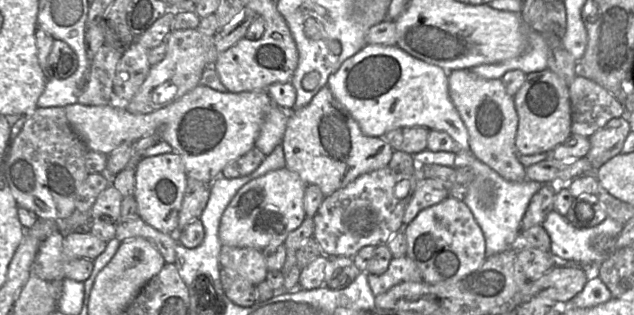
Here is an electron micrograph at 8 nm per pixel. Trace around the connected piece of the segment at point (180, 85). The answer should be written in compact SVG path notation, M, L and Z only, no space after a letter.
M197 29L171 31L166 36L167 51L164 59L150 67L149 73L131 100L126 110L133 114L147 114L161 109L199 85L207 67L208 53L214 46L214 36L207 36Z

